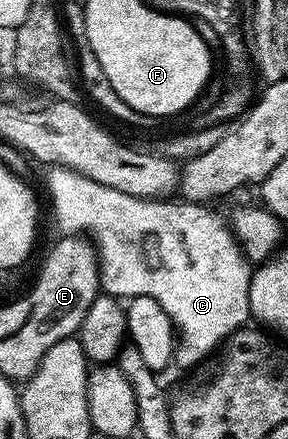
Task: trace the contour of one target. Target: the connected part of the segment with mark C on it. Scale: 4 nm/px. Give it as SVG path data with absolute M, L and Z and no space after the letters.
M55 166L48 172L51 173L47 176L47 188L51 191L51 204L55 207L60 233L86 234L93 241L101 265L101 288L106 295L116 298L144 296L161 302L161 310L169 314L176 333L181 334L177 356L180 361L183 359L185 367L201 363L218 344L220 347L228 336L248 323L253 268L239 249L239 243L224 217L222 220L199 202L174 204L171 198L142 200L121 194L121 190L98 184L72 168Z

